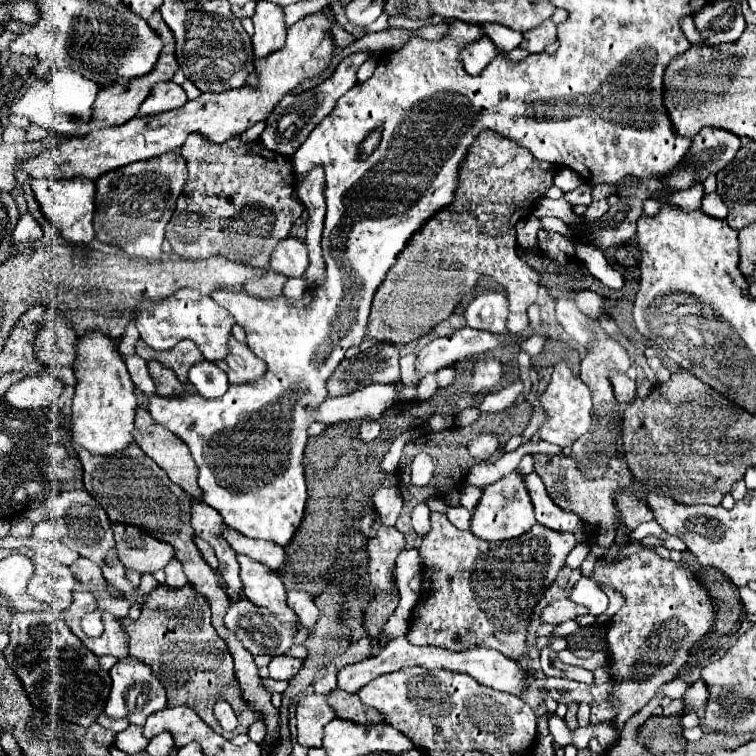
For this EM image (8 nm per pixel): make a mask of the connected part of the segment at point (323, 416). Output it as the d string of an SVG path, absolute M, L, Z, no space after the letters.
M368 385L348 395L328 397L310 413L316 423L332 425L340 421L362 421L380 419L380 415L394 405L396 389L394 385Z

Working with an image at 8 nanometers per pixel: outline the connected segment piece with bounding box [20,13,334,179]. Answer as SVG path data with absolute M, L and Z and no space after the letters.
M314 13L312 17L294 23L288 29L288 39L282 49L278 49L270 57L254 59L256 73L260 75L260 85L256 89L240 87L222 93L202 93L198 99L192 99L184 107L172 109L170 113L160 113L154 117L134 117L122 125L94 129L84 137L64 139L64 143L24 161L20 169L30 177L96 179L110 169L118 169L134 161L144 161L174 151L176 147L182 147L186 137L194 131L202 133L214 143L222 143L234 135L240 135L250 125L266 119L286 93L296 89L302 81L320 75L328 67L334 55L334 45L330 41L328 29L330 21L324 13Z

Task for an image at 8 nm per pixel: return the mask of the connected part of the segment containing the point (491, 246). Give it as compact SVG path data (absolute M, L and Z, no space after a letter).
M490 129L482 131L458 169L454 201L436 211L422 229L410 237L396 263L386 273L386 279L376 289L366 325L366 339L362 339L360 349L368 349L368 345L374 345L376 341L402 345L426 335L452 315L452 303L458 303L462 295L468 295L482 275L492 277L506 289L510 311L526 311L528 305L536 301L540 275L518 257L514 223L510 217L494 219L492 215L490 219L490 215L484 215L482 219L476 217L476 211L518 211L520 219L530 213L534 201L552 187L554 173L556 165L534 161L528 149L518 147Z

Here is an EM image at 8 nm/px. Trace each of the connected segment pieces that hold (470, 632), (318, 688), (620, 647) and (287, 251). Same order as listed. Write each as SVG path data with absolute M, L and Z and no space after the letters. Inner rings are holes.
M430 513L430 531L424 535L424 541L420 545L420 553L424 555L424 565L426 565L426 573L424 573L424 579L422 579L422 599L418 601L416 609L414 609L414 617L412 617L412 623L410 623L410 633L408 633L408 639L412 645L436 645L436 647L444 647L444 649L452 649L452 651L464 651L464 649L470 649L470 647L490 647L490 649L498 649L500 653L504 653L506 657L510 659L518 659L522 655L526 655L526 633L528 633L528 621L530 621L530 613L532 613L532 607L542 599L546 587L556 579L558 571L564 567L566 563L566 557L568 553L576 547L576 537L574 533L562 533L562 531L554 531L554 529L548 529L540 523L536 523L528 533L524 533L522 537L516 537L516 539L510 539L510 541L498 541L498 543L490 543L490 541L484 541L484 539L478 539L474 537L470 531L460 531L456 529L448 517L444 513Z
M326 673L324 677L320 677L316 683L314 683L314 691L316 693L328 693L328 691L332 691L336 687L336 673Z
M648 547L624 559L598 559L592 578L624 597L622 609L606 627L610 651L608 667L614 669L614 691L610 695L614 715L610 725L616 733L622 733L624 723L640 711L664 683L680 675L690 659L690 649L712 631L716 609L708 591L688 567L662 559ZM602 572L606 572L606 583L602 581Z
M298 237L280 241L270 257L270 269L286 277L302 277L308 267L308 249Z

